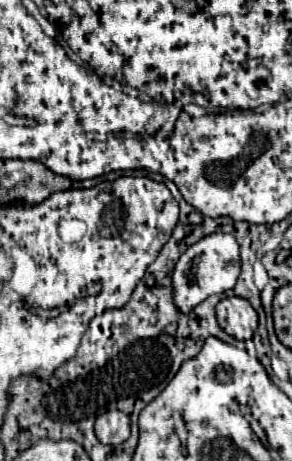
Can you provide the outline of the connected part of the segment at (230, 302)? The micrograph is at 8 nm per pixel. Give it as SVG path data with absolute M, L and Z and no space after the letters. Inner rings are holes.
M239 296L223 298L217 304L217 320L219 326L237 340L249 340L257 330L257 312Z

